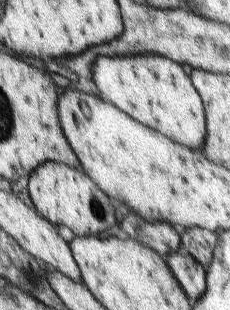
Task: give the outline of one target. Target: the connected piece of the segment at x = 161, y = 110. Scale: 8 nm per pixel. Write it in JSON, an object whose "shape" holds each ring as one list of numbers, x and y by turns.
{"shape":[[157,53,108,57,99,55,92,66,92,79,105,102,114,104,131,118,190,149,200,149,206,140,204,104,189,76,174,59]]}

